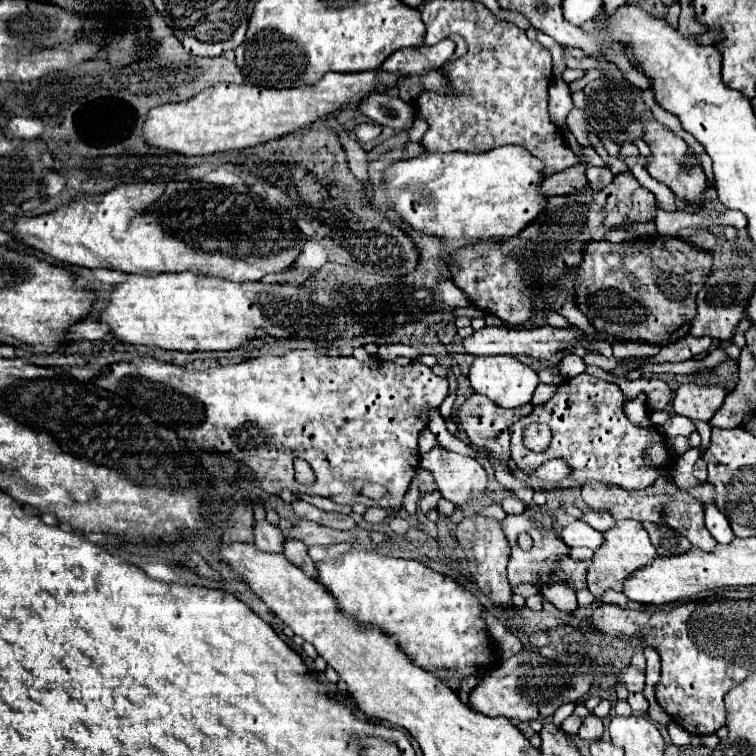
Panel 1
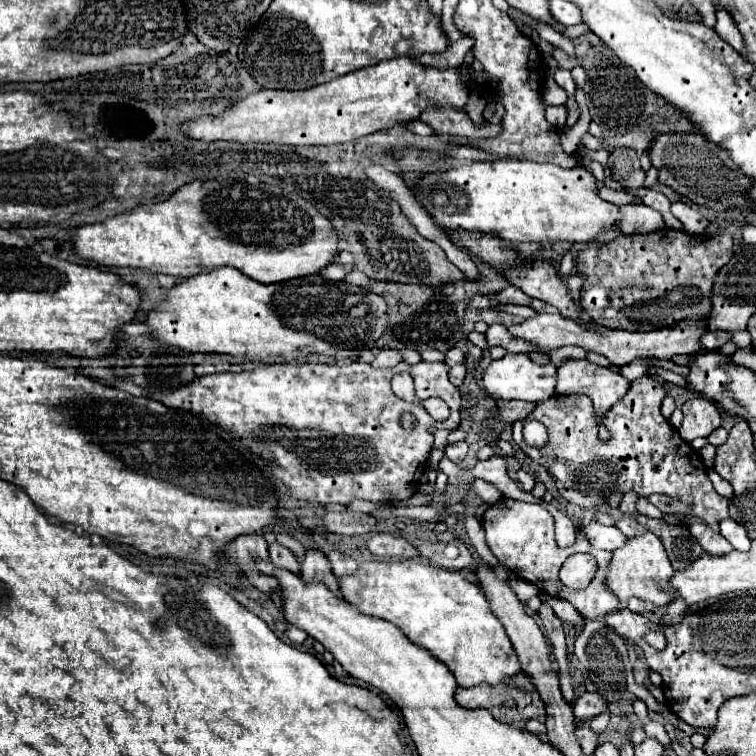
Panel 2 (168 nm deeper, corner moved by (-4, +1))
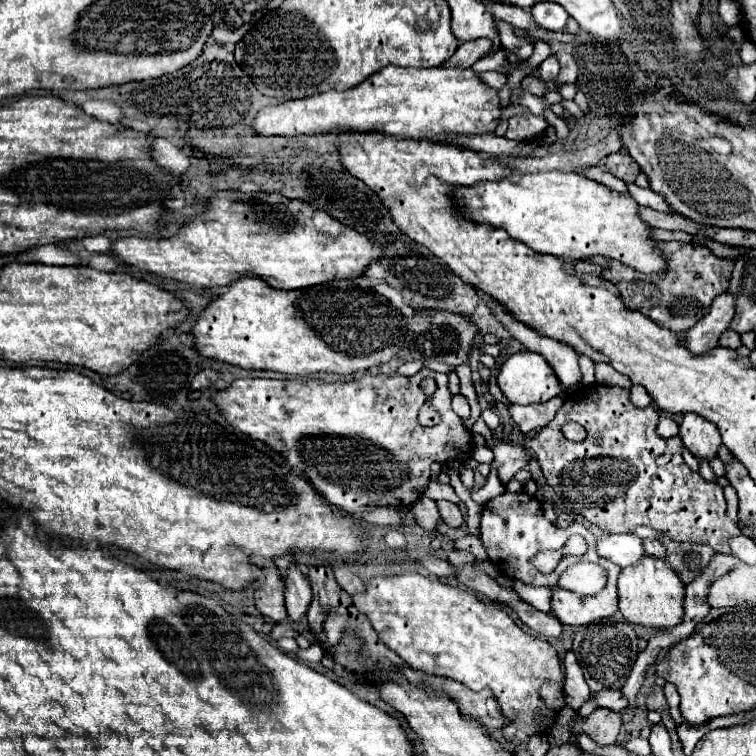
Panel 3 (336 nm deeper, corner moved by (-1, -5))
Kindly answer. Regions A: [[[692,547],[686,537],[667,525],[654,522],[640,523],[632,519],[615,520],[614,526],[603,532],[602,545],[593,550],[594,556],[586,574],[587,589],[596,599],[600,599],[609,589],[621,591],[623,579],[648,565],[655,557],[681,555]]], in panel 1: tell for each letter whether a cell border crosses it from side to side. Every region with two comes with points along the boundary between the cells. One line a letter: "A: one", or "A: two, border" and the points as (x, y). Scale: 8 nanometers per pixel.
A: two, border (642, 523), (641, 526), (649, 537), (657, 555)

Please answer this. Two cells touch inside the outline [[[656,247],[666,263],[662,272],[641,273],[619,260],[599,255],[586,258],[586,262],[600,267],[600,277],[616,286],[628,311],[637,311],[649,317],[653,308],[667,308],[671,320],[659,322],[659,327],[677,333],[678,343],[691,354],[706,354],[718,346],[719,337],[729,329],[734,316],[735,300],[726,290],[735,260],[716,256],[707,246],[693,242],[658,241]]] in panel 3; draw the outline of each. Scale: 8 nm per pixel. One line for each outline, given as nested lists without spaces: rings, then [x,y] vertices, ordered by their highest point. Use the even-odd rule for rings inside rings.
[[[656,242],[660,256],[664,258],[666,267],[662,272],[641,273],[619,260],[593,256],[586,262],[600,267],[600,277],[613,283],[620,293],[624,307],[628,311],[637,311],[649,317],[653,308],[667,308],[671,320],[659,322],[659,327],[675,333],[692,328],[710,312],[711,305],[720,294],[726,293],[728,281],[731,279],[734,259],[716,256],[714,251],[702,244],[686,244],[685,242]]]
[[[728,293],[720,294],[711,305],[710,312],[682,333],[678,333],[678,343],[691,354],[706,354],[718,346],[722,332],[729,329],[734,316],[735,300]]]

